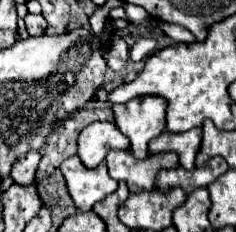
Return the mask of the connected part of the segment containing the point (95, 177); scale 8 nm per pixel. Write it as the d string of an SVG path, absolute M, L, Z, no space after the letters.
M70 156L62 164L62 174L76 208L82 212L92 210L96 202L118 188L118 182L108 174L106 162L98 164L96 168L86 168L78 156Z

